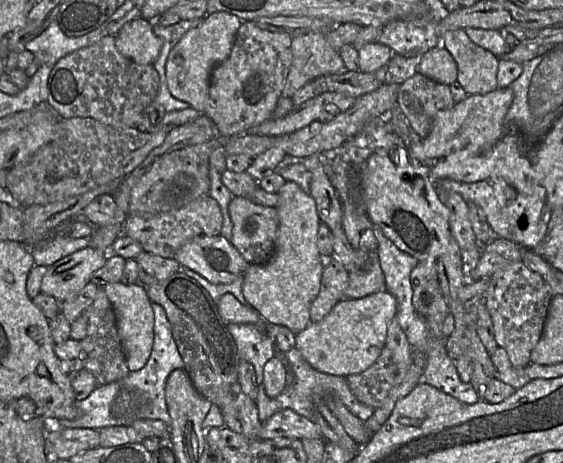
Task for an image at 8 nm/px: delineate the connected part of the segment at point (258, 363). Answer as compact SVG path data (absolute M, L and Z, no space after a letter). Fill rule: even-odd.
M270 323L264 329L253 324L228 324L241 360L250 362L256 372L257 385L263 383L264 366L277 354L275 342L269 334Z

